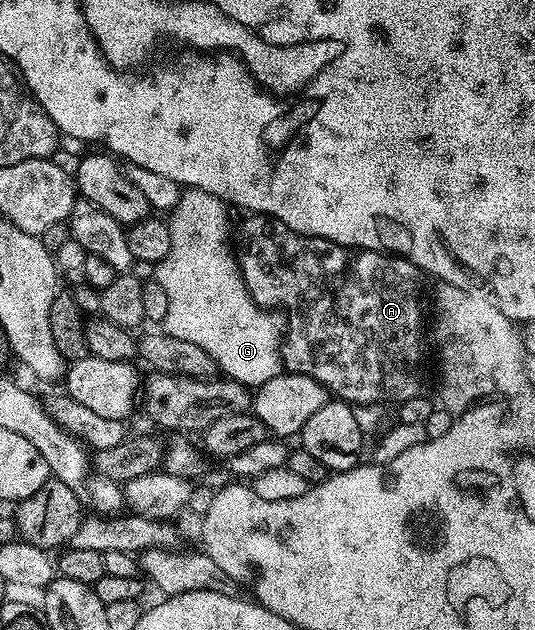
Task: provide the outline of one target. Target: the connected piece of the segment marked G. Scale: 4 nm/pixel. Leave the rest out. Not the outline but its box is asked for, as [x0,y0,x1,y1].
[156,187,280,389]

